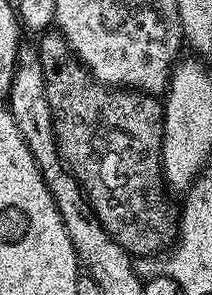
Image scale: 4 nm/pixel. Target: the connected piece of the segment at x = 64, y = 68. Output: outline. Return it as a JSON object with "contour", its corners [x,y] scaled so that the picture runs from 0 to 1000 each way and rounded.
{"contour":[[[241,98],[184,132],[170,169],[208,234],[283,532],[382,627],[472,763],[590,851],[632,871],[759,868],[849,783],[844,719],[783,678],[774,644],[769,339],[679,308],[462,278],[269,102]]]}

